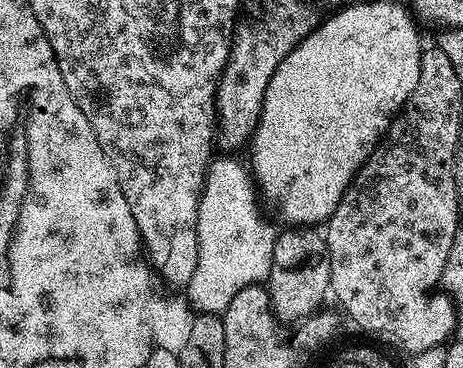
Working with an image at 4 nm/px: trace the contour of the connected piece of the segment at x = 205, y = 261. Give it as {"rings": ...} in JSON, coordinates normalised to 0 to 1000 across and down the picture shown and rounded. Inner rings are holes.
{"rings":[[[497,418],[458,429],[447,451],[447,478],[438,495],[438,522],[425,557],[425,731],[404,769],[400,799],[413,818],[415,837],[430,851],[477,851],[503,818],[521,785],[546,769],[562,772],[585,745],[590,720],[590,666],[596,620],[585,620],[568,598],[568,573],[559,565],[564,530],[538,462],[536,446],[516,432],[497,432]]]}

